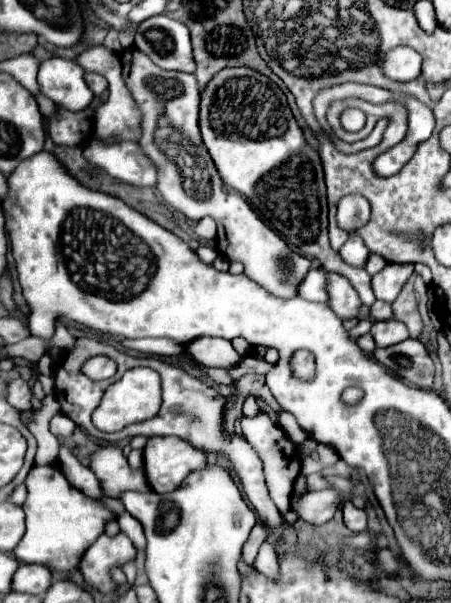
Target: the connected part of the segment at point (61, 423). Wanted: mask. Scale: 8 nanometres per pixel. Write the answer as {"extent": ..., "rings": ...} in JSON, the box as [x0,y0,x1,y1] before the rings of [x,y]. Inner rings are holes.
{"extent":[51,414,73,438],"rings":[[[55,414],[51,418],[51,432],[57,436],[57,438],[69,438],[73,434],[73,420],[67,418],[65,414]]]}

